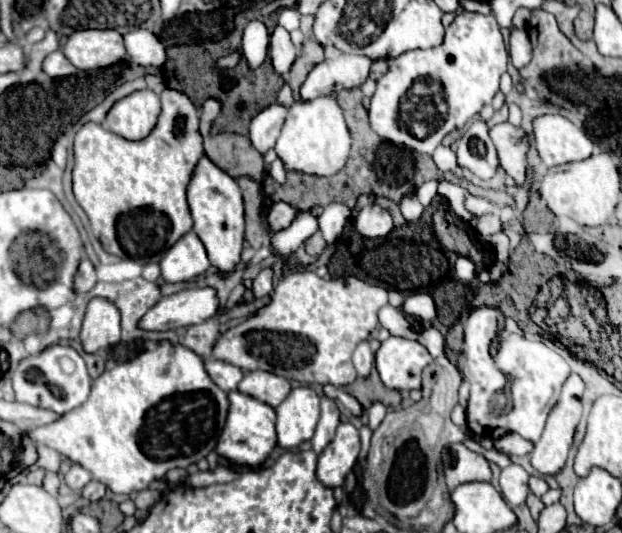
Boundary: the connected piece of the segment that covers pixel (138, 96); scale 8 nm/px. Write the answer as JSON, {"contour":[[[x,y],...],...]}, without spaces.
{"contour":[[[137,90],[111,106],[103,128],[127,140],[141,140],[153,130],[159,112],[159,96],[153,90]]]}

